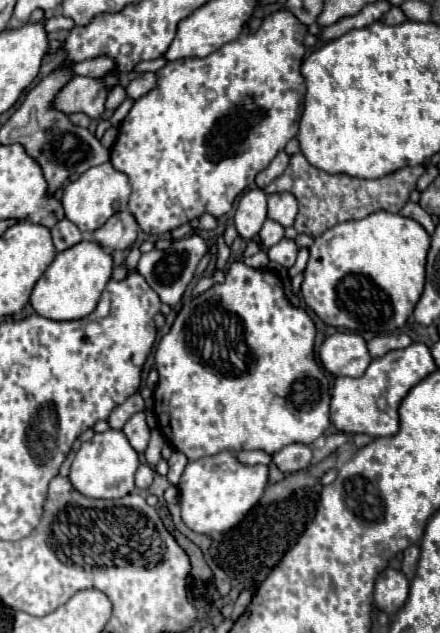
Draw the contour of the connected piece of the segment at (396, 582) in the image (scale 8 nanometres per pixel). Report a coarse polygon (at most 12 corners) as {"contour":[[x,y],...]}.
{"contour":[[388,567],[376,579],[378,609],[394,615],[406,603],[410,583]]}

